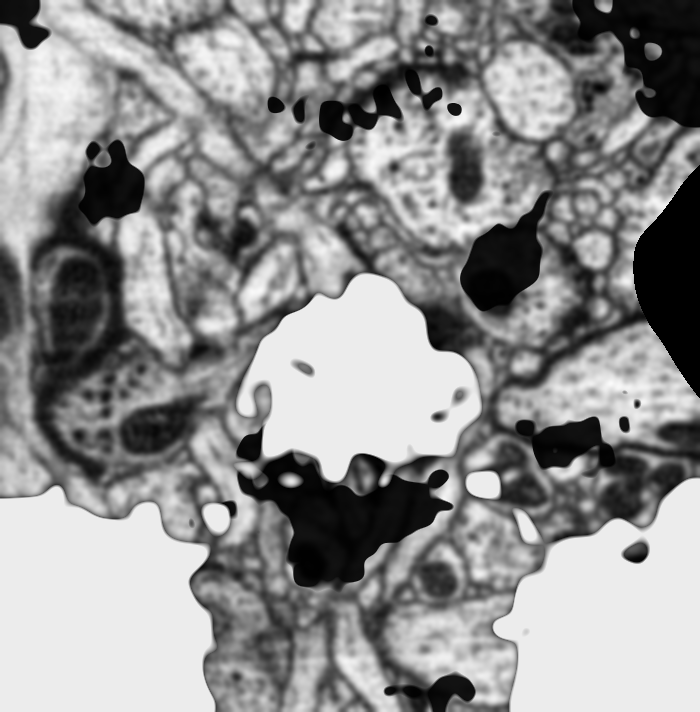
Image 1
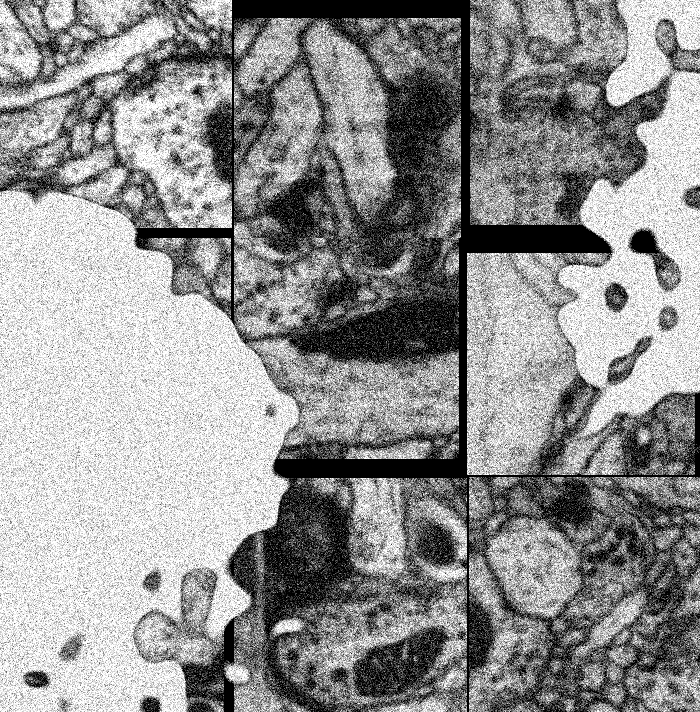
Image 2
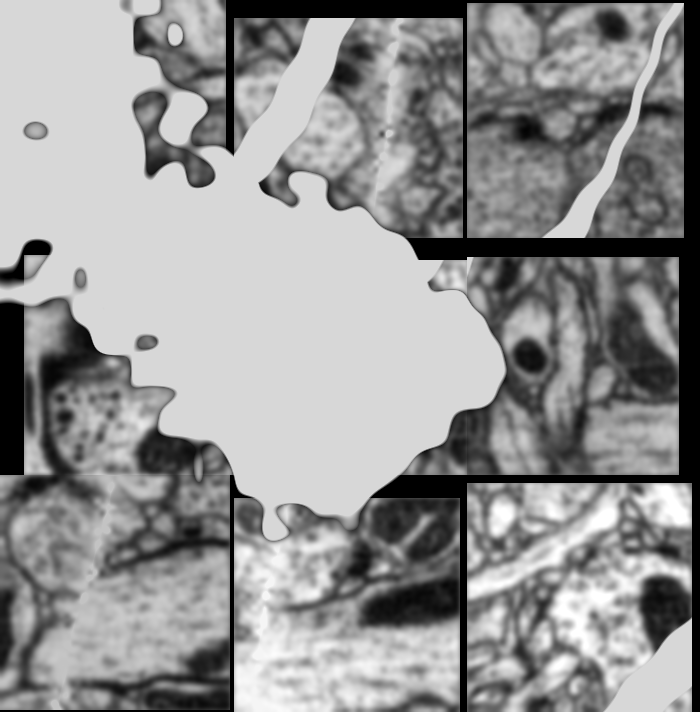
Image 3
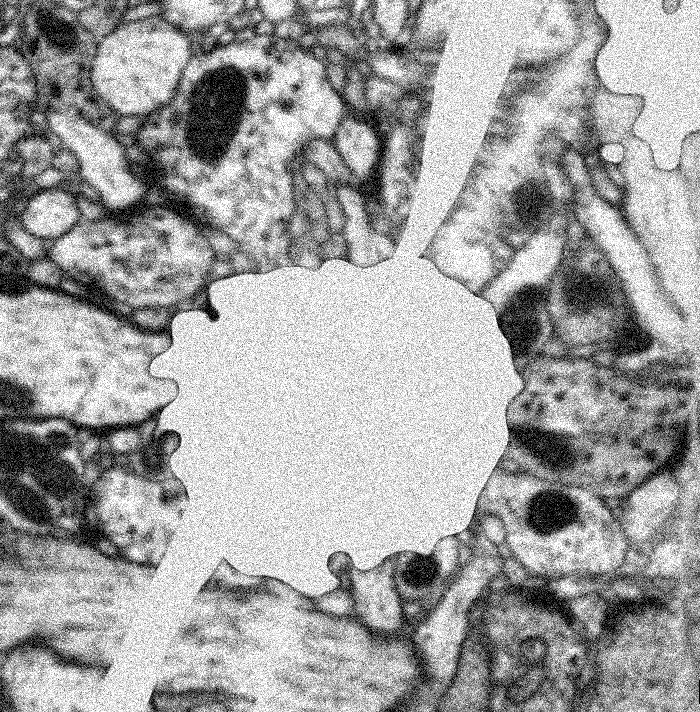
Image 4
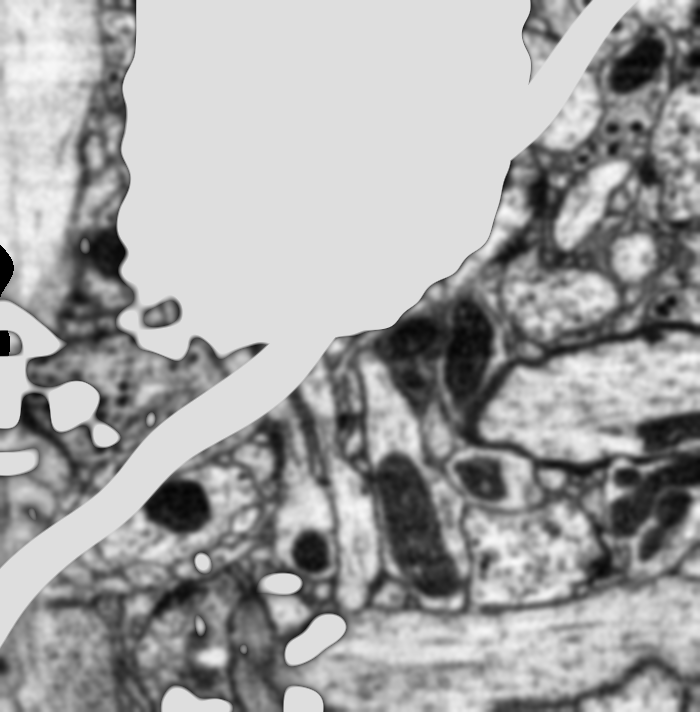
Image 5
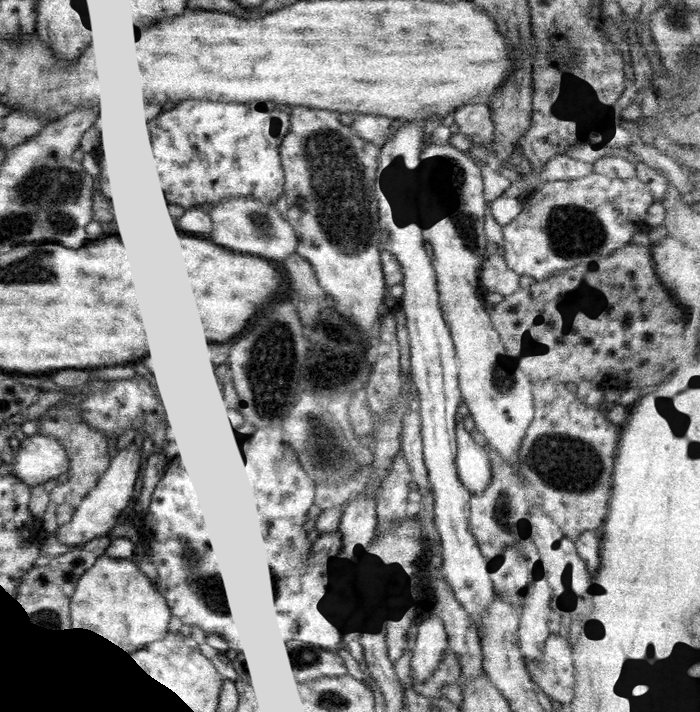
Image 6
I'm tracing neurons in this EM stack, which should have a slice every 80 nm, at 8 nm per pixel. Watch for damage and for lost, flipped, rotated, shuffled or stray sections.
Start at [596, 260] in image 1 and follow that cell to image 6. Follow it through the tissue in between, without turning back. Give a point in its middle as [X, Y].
[40, 458]

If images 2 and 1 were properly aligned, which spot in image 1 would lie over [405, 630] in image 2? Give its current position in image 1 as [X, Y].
[171, 390]

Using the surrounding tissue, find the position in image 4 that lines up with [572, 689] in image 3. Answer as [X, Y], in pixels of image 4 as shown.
[327, 191]

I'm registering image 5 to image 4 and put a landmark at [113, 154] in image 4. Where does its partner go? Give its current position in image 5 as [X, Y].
[575, 195]

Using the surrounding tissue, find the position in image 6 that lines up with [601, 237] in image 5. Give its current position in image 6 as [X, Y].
[85, 472]

